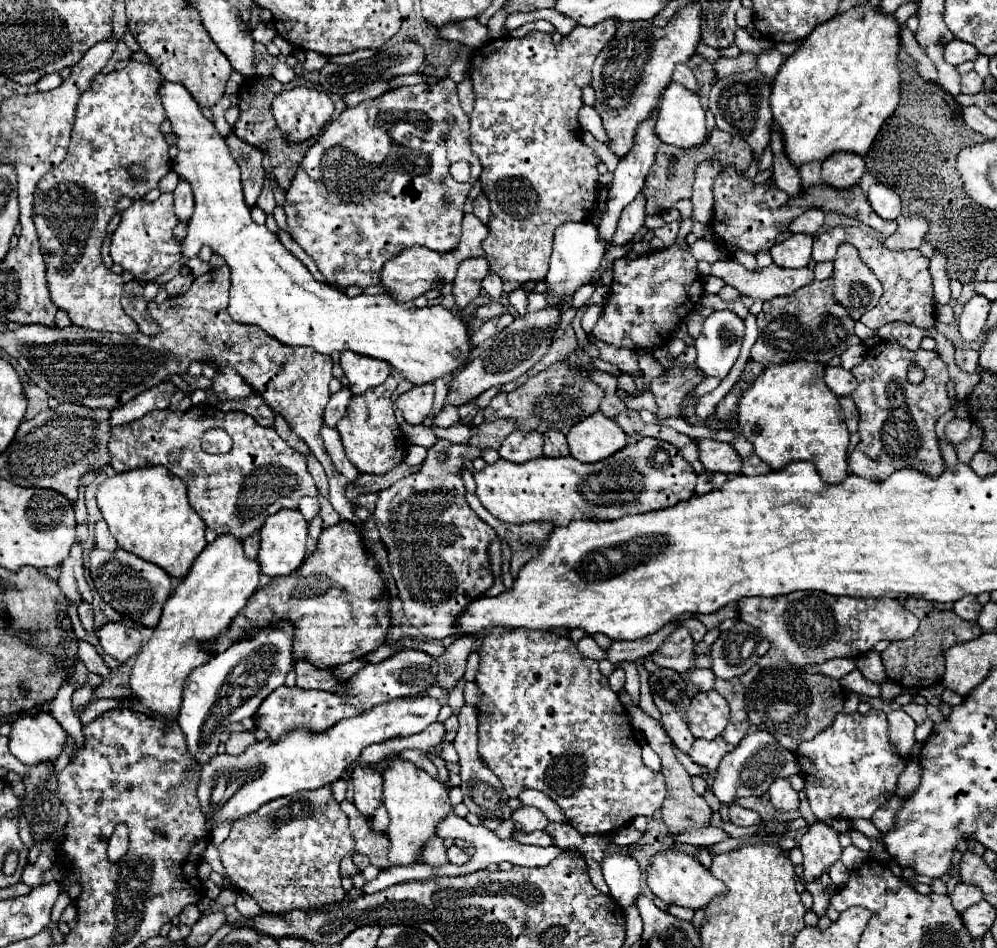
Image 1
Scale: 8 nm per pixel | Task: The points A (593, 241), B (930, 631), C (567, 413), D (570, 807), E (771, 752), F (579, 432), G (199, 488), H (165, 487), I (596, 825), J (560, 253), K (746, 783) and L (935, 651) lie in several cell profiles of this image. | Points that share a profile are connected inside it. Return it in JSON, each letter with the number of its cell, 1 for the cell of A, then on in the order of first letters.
{"A":1,"B":2,"C":3,"D":4,"E":5,"F":6,"G":7,"H":8,"I":4,"J":1,"K":5,"L":2}

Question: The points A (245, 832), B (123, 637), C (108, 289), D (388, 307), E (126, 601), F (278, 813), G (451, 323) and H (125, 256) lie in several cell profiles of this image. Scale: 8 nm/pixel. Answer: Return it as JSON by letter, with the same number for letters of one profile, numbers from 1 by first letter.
{"A":1,"B":2,"C":3,"D":4,"E":5,"F":1,"G":4,"H":6}

